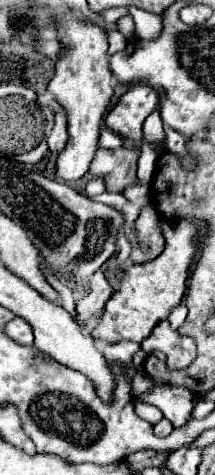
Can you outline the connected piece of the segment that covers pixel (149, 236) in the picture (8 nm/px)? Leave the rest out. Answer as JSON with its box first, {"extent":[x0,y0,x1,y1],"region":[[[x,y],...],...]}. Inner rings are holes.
{"extent":[129,205,165,263],"region":[[[151,205],[141,209],[141,215],[135,221],[135,235],[137,235],[139,247],[131,251],[131,257],[129,257],[131,263],[143,263],[143,261],[155,259],[163,251],[165,239],[159,231],[159,213]]]}

